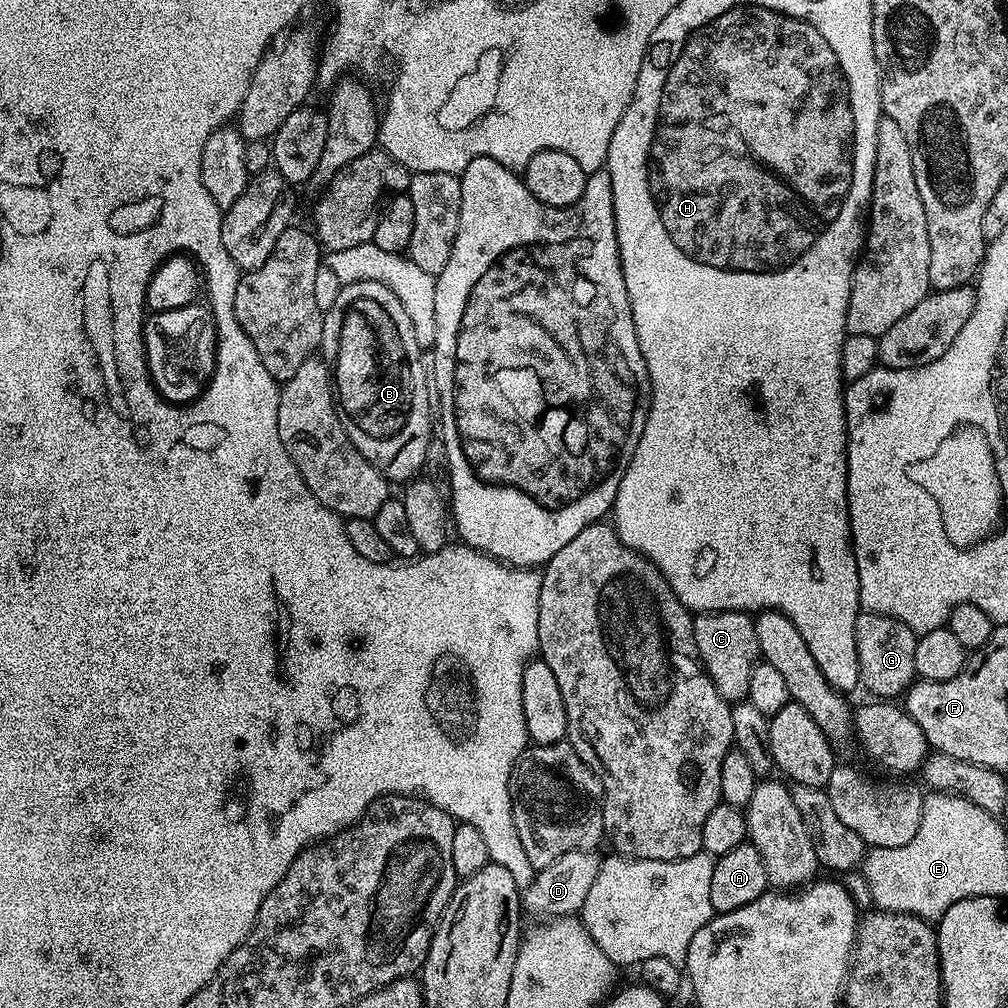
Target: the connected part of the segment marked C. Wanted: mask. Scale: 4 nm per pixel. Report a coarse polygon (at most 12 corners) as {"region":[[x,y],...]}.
{"region":[[753,617],[693,619],[697,657],[718,694],[745,699],[762,660]]}

